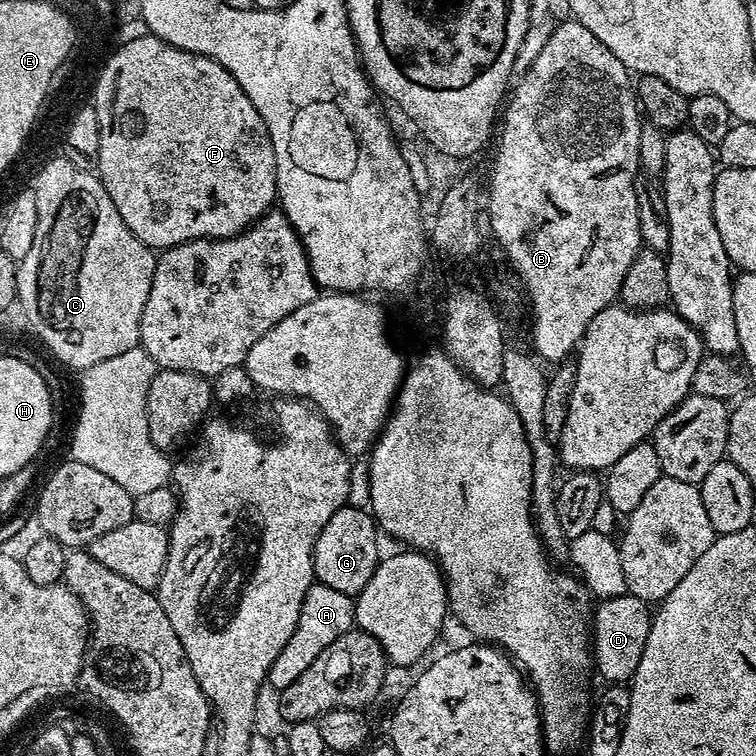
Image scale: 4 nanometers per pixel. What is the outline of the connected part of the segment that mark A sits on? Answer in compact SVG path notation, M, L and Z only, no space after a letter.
M313 582L310 590L306 590L306 598L302 602L294 634L290 634L290 640L286 642L286 646L282 646L278 658L274 658L270 666L267 683L273 684L276 690L290 686L290 682L294 682L294 678L298 678L298 674L302 674L302 670L306 670L306 666L310 666L310 662L314 662L314 658L318 658L318 654L322 654L322 650L330 646L330 642L342 638L342 634L353 631L355 619L353 597L338 590L330 590L330 586L325 584Z

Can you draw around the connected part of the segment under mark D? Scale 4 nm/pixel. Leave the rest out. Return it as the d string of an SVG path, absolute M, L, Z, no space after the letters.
M623 595L601 599L592 613L592 658L597 673L605 676L608 682L631 681L634 670L638 670L638 662L642 662L642 650L646 650L646 638L650 634L653 613L649 601L639 600L637 596Z

